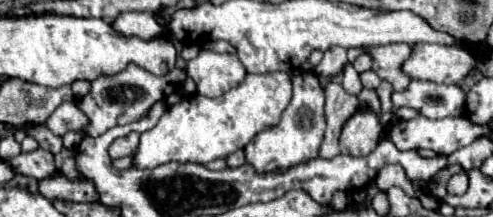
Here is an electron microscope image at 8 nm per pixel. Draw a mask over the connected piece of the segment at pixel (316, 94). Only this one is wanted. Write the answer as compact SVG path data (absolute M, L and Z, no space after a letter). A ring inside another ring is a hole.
M296 71L292 75L292 89L294 89L292 99L290 99L288 107L284 109L280 123L276 127L260 131L260 135L256 135L256 139L252 139L252 143L248 143L248 147L244 147L246 161L250 165L254 165L260 173L288 169L292 165L318 157L320 145L324 141L324 129L326 129L324 89L322 89L316 73L312 73L312 71Z

